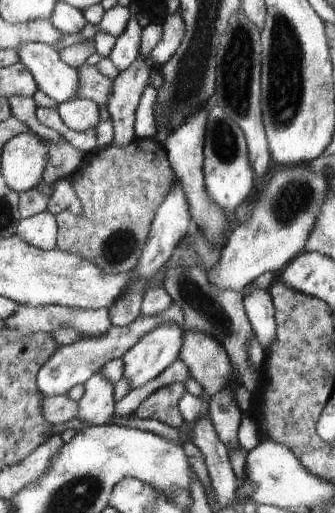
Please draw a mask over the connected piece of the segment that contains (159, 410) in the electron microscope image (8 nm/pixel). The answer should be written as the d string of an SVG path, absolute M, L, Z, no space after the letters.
M183 383L160 387L142 402L134 416L140 419L156 419L168 427L182 427L185 419L180 415L178 401L182 399L184 393L187 391Z

